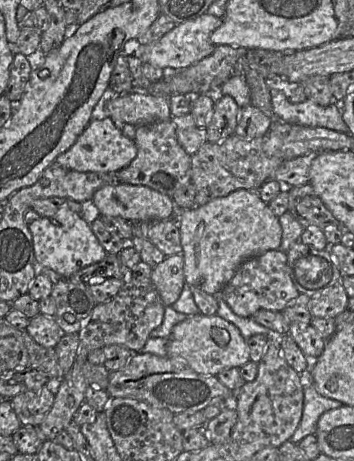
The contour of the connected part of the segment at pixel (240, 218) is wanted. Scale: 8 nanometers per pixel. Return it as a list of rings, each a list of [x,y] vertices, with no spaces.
[[[238,189],[205,205],[176,211],[184,257],[185,282],[211,295],[219,295],[247,259],[279,249],[282,227],[279,218],[257,191]]]

